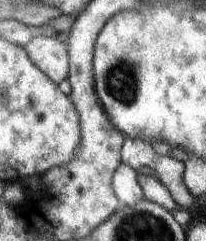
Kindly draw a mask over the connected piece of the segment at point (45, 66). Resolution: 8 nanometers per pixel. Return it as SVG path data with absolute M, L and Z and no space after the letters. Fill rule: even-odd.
M38 36L24 47L28 57L54 83L62 83L69 74L67 43L55 37Z

